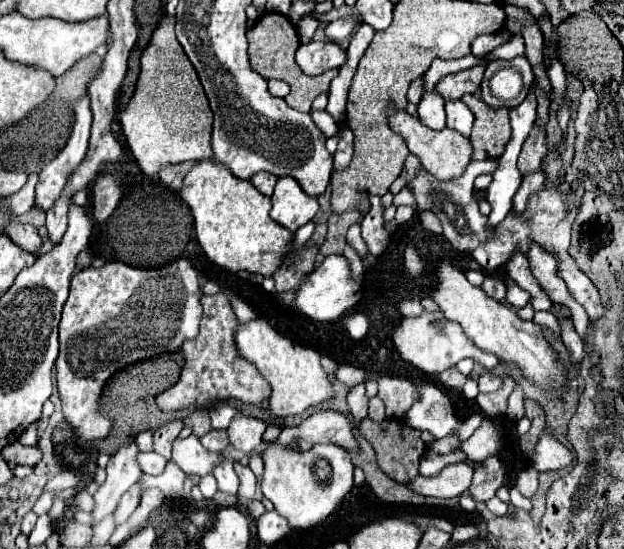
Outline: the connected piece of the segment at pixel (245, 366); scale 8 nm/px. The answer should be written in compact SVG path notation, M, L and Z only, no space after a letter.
M225 293L217 295L205 295L201 299L203 303L203 317L201 317L201 331L195 339L185 341L181 351L185 353L185 365L179 381L163 391L157 397L157 405L165 413L173 413L179 409L185 409L189 405L195 407L211 407L215 399L227 401L227 399L239 399L243 403L261 405L269 399L269 383L265 383L263 375L251 375L251 363L245 363L241 355L237 355L237 349L233 343L233 331L239 319L233 313L231 301Z

